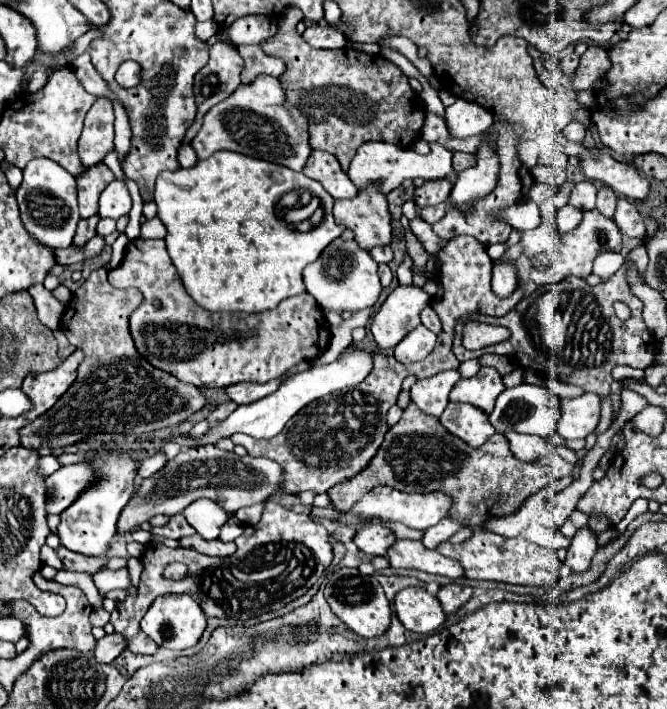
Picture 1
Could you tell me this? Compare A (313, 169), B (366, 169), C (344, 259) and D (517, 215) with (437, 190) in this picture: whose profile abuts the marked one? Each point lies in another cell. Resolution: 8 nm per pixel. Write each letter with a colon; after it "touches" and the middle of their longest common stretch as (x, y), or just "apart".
A: apart
B: touches (438, 178)
C: apart
D: apart

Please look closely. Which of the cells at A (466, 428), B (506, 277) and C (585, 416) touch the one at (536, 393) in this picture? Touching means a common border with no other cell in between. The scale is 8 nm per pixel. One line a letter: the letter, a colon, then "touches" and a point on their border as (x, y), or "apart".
A: touches (490, 423)
B: apart
C: touches (559, 411)

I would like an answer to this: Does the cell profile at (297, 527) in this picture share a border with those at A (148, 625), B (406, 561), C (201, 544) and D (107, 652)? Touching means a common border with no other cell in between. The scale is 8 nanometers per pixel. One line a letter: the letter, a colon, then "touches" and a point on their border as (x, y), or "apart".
A: touches (155, 599)
B: apart
C: touches (210, 555)
D: touches (122, 637)

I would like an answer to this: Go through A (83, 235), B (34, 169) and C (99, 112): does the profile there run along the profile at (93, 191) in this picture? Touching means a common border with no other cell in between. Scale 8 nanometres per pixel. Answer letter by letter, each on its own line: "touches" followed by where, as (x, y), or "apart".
A: touches (88, 217)
B: touches (77, 197)
C: touches (94, 164)

